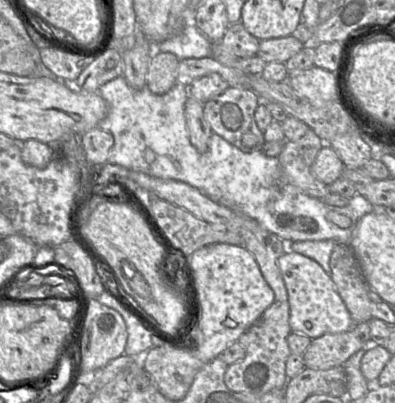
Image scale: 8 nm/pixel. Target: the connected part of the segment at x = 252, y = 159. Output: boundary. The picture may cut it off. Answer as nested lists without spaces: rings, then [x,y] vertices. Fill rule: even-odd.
[[[123,76],[108,81],[98,89],[99,95],[108,105],[108,113],[97,127],[113,135],[114,145],[109,152],[107,163],[118,164],[129,170],[147,175],[184,182],[213,201],[256,220],[266,230],[276,234],[286,243],[296,241],[334,240],[338,244],[349,245],[357,222],[366,214],[376,210],[365,196],[356,194],[345,207],[329,206],[322,199],[306,195],[291,185],[282,172],[279,159],[268,157],[262,151],[245,153],[221,136],[212,133],[206,152],[199,152],[190,142],[184,115],[185,102],[189,97],[188,87],[176,82],[165,94],[154,94],[148,88],[132,89]],[[329,211],[344,214],[351,219],[351,225],[341,228],[327,220]]]

